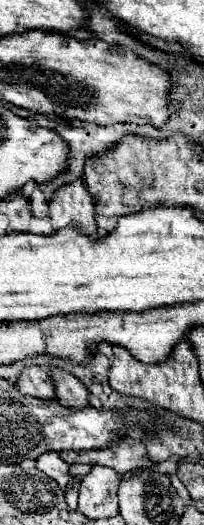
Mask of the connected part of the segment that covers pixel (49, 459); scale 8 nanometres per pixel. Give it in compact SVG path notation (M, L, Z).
M45 452L37 458L37 468L45 472L49 478L53 478L63 492L67 492L67 486L73 482L73 476L69 474L69 464L61 460L59 452Z

